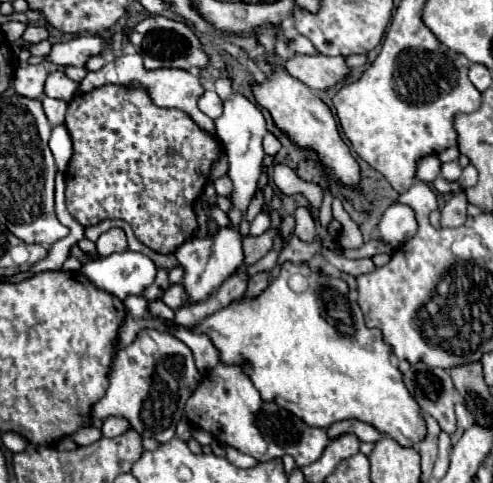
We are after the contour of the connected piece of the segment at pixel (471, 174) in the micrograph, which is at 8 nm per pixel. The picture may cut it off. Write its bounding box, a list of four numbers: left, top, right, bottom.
[459,164,477,188]

